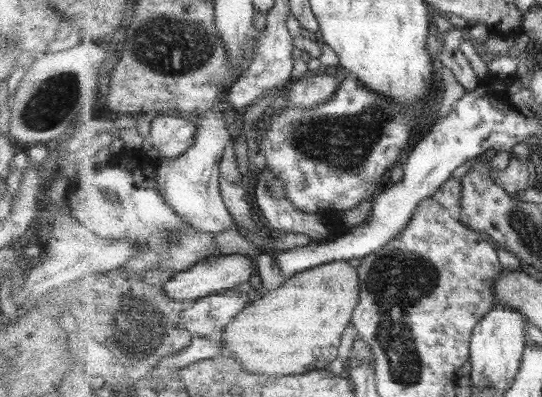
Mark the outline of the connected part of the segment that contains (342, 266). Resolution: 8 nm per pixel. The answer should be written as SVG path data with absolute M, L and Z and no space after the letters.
M335 261L307 269L288 277L276 290L264 290L259 300L247 305L224 331L212 338L216 337L223 343L222 355L235 357L235 366L264 377L300 375L307 371L322 370L322 367L338 357L344 329L348 323L352 323L353 313L359 305L360 285L359 269L348 261Z

